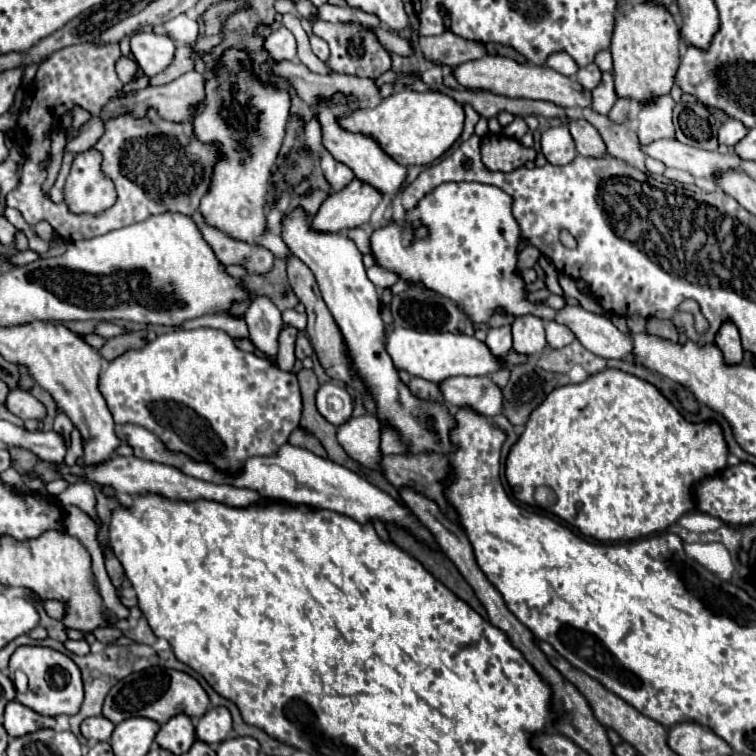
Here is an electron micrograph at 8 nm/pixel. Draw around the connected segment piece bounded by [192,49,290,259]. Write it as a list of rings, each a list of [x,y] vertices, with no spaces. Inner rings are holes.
[[[236,49],[224,53],[220,73],[216,77],[206,77],[206,109],[192,119],[194,133],[198,133],[200,141],[222,143],[226,157],[218,161],[210,193],[206,193],[200,203],[204,223],[224,231],[236,241],[266,247],[276,257],[286,259],[288,247],[284,245],[282,237],[272,235],[266,229],[266,193],[270,169],[278,157],[286,133],[290,95],[288,91],[276,87],[264,87],[254,75],[248,55]]]

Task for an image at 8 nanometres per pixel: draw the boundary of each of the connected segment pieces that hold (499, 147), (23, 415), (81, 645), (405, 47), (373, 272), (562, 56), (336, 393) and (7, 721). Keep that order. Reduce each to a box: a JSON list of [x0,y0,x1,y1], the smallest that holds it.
[[482,135,536,171],[6,389,46,419],[64,639,90,655],[374,29,412,55],[368,265,398,289],[546,53,578,77],[316,381,352,427],[2,701,56,737]]

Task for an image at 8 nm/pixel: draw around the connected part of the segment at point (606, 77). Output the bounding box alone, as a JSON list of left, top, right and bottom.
[592,73,616,113]

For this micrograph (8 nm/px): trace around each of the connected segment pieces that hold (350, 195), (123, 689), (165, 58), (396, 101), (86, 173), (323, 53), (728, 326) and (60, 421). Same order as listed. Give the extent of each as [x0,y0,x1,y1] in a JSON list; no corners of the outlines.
[[312,179,384,233],[102,667,210,725],[124,31,176,91],[340,89,464,165],[64,149,116,213],[307,25,330,62],[716,319,742,363],[54,409,72,439]]

